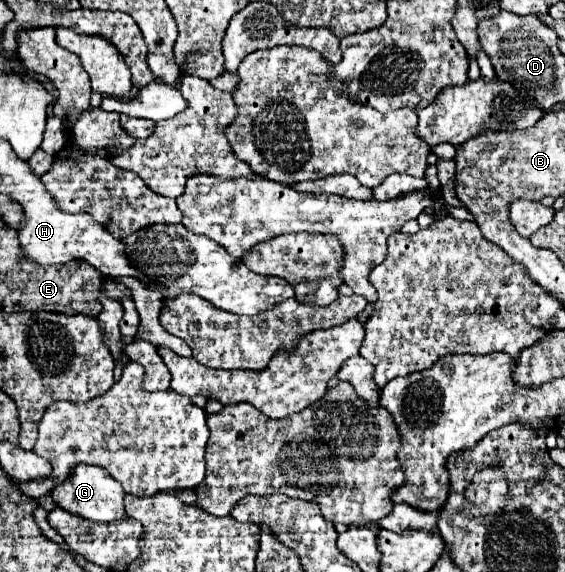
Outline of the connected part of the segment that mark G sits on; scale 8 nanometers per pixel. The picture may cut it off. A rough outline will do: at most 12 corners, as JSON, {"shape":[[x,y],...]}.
{"shape":[[77,464],[51,492],[95,522],[125,518],[123,488],[99,466]]}

